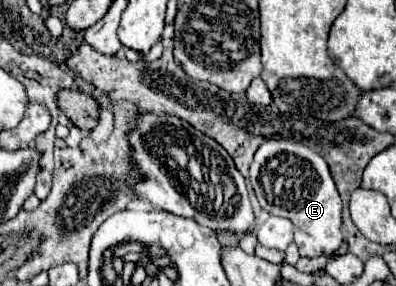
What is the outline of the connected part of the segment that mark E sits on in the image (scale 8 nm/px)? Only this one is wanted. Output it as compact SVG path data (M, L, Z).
M267 139L255 153L249 169L249 179L259 199L259 205L277 217L285 217L295 225L295 243L301 257L333 257L343 245L341 231L341 197L331 179L325 159L307 145Z

